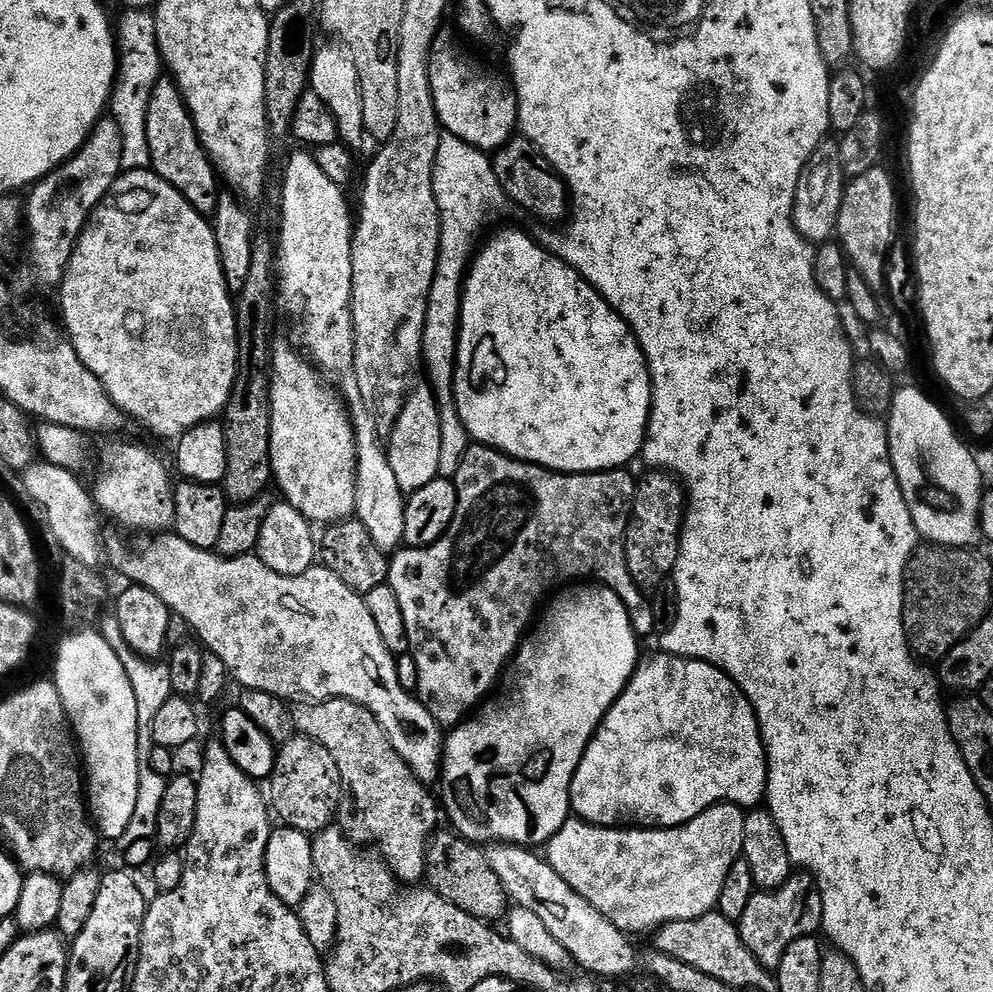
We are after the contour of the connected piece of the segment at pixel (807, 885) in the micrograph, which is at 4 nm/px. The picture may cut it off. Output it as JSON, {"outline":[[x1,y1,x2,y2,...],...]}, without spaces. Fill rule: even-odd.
{"outline":[[793,874,781,888,757,891,746,906,746,914,738,921,740,938,750,954,769,970,779,968,782,954,796,939,809,935,812,920,808,911,814,908,813,897,817,895,816,880,807,874]]}

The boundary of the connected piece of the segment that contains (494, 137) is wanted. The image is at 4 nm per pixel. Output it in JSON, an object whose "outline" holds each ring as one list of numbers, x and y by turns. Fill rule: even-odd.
{"outline":[[438,42,428,60,431,97,441,129,481,152,494,152,506,145,518,128,519,108,513,91,505,92,503,86,490,76,480,76,480,68,464,57,460,48]]}

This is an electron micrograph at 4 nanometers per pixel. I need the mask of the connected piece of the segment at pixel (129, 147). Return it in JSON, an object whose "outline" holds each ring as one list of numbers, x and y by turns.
{"outline":[[132,8,125,9,122,14,120,24,118,20,116,28,120,55,116,86,112,91,109,109,122,130,122,170,133,171,151,167,152,155,149,152,149,139,146,138,146,114,149,112,154,86,162,78,164,63,160,58,160,47,157,46,155,13,149,9]]}

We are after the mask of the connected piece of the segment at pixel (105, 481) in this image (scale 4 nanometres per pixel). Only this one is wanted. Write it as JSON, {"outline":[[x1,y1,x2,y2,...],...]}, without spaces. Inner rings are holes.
{"outline":[[120,438,113,444,108,444,100,452,100,477,96,485,91,485,90,495,99,511,105,517,117,520,120,524,129,524,132,528,158,528,163,529,164,516,171,517,176,507,176,494,174,480,168,477,168,468,148,448,140,444,123,444]]}

